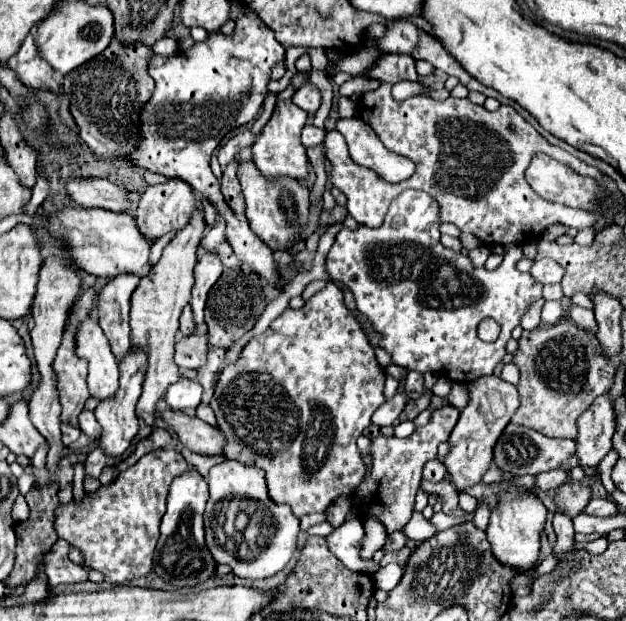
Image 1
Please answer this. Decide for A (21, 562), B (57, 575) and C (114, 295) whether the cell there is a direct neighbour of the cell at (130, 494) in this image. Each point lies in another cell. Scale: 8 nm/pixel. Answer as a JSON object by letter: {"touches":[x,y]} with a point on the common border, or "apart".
{"A":{"touches":[54,521]},"B":{"touches":[65,540]},"C":"apart"}

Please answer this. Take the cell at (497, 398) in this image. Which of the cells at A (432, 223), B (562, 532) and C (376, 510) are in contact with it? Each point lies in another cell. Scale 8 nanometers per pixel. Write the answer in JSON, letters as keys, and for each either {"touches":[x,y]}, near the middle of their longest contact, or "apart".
{"A":{"touches":[478,377]},"B":"apart","C":{"touches":[454,426]}}

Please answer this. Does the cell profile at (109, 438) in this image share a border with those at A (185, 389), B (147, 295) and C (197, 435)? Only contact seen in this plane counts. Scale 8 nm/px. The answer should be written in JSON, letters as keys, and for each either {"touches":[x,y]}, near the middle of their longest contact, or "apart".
{"A":"apart","B":{"touches":[142,380]},"C":"apart"}

